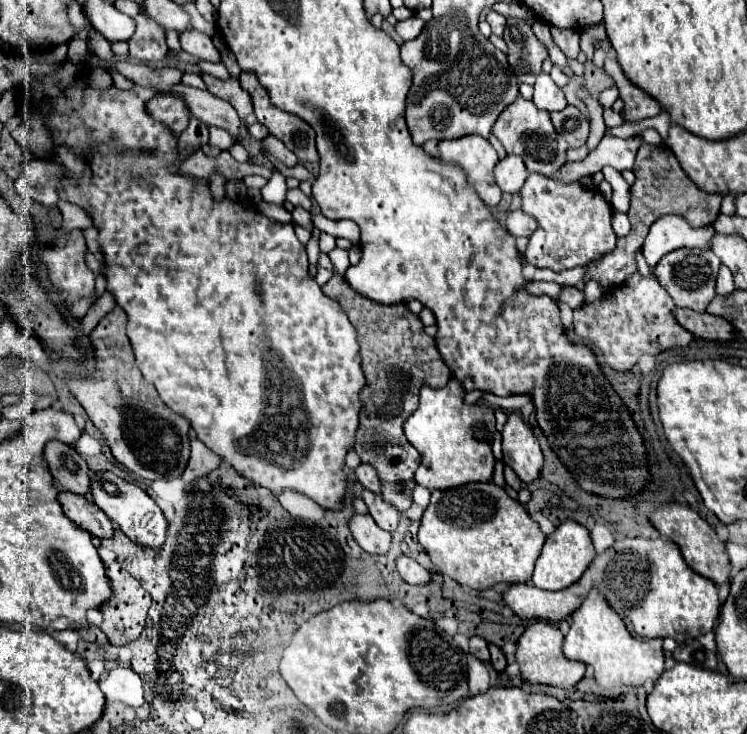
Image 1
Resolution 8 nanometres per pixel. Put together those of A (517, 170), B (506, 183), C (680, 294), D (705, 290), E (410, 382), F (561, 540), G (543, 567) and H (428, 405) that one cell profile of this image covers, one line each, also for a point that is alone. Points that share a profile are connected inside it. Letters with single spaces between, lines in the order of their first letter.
A B
C D
E
F G
H

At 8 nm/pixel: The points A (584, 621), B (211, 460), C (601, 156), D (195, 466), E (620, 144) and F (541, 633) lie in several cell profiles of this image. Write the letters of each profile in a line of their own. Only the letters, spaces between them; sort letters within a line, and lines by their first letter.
A
B D
C E
F

